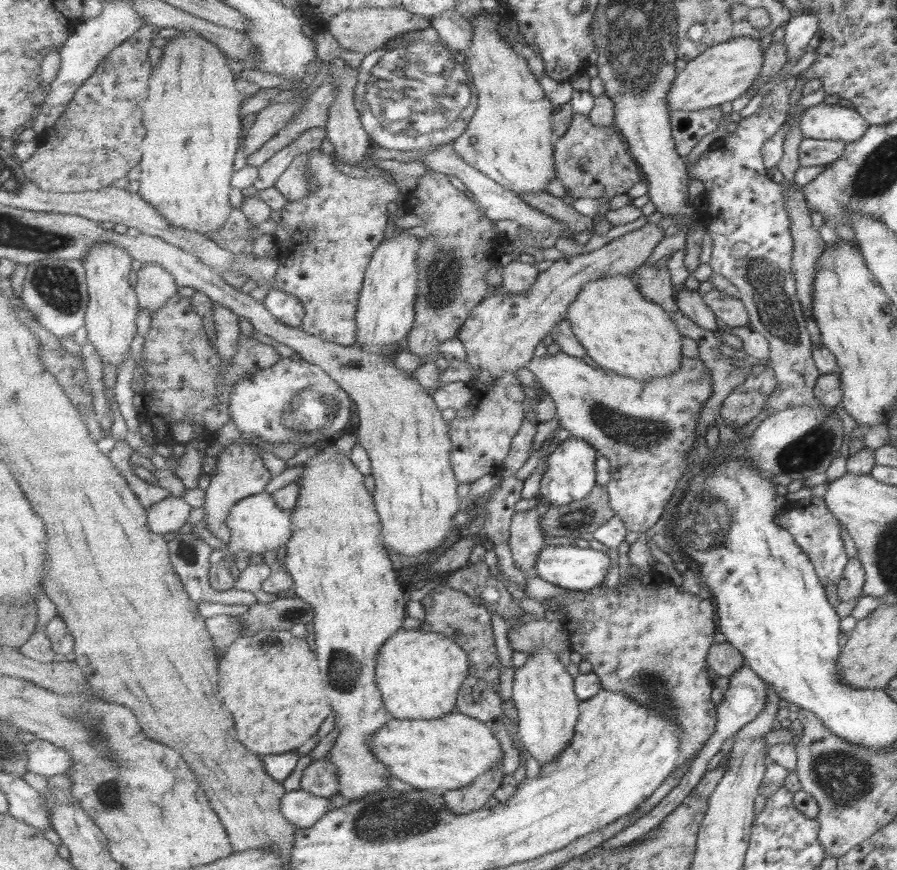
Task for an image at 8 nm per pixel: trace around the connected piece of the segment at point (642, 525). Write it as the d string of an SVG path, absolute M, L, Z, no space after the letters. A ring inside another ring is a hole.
M564 351L548 354L546 358L535 358L528 367L557 402L558 416L563 428L569 430L573 436L587 440L600 454L610 459L612 480L607 489L611 494L611 505L615 513L624 519L632 532L638 534L648 532L652 526L656 526L668 513L680 480L688 473L688 459L699 441L699 419L706 400L712 396L711 371L702 357L684 357L682 369L678 372L649 383L612 374L602 367L594 368L581 358Z

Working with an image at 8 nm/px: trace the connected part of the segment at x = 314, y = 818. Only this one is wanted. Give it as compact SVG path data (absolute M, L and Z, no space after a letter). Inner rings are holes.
M300 788L286 793L283 798L283 814L299 827L312 828L331 813L330 801L331 798Z

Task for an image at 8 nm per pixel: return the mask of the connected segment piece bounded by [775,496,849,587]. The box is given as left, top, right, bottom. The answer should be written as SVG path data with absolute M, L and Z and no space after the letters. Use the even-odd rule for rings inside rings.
M811 496L810 504L798 506L792 510L781 511L775 521L783 526L796 541L796 544L806 553L815 568L820 582L826 587L827 584L839 584L843 577L846 561L849 559L844 550L841 529L838 528L838 520L826 508L823 498Z

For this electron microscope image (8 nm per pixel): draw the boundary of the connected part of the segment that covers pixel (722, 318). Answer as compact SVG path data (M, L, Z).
M711 290L703 295L707 305L718 318L718 323L733 328L750 325L750 313L744 310L743 302L738 296L733 297L719 290Z

